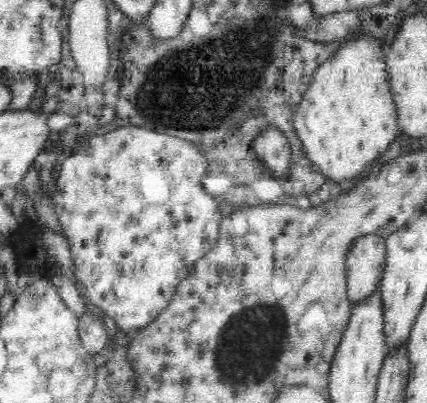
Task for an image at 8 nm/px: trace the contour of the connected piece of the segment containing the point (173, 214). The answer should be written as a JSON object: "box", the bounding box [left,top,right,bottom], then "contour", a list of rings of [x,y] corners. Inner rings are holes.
{"box":[51,126,223,333],"contour":[[[128,126],[128,128],[117,128],[112,132],[103,135],[89,136],[84,142],[76,146],[74,150],[67,154],[59,168],[59,174],[55,180],[55,191],[51,194],[54,202],[55,212],[62,225],[64,237],[68,240],[70,253],[74,261],[74,274],[79,284],[84,287],[88,300],[94,306],[98,306],[105,316],[112,318],[120,331],[128,333],[135,328],[142,329],[156,320],[156,317],[173,300],[179,284],[188,276],[194,263],[201,260],[214,244],[218,243],[220,222],[222,222],[223,207],[220,201],[208,194],[202,188],[202,178],[208,174],[208,160],[204,154],[198,152],[198,146],[186,140],[180,140],[174,136],[162,136],[162,133],[152,132],[146,128],[138,126]]]}

